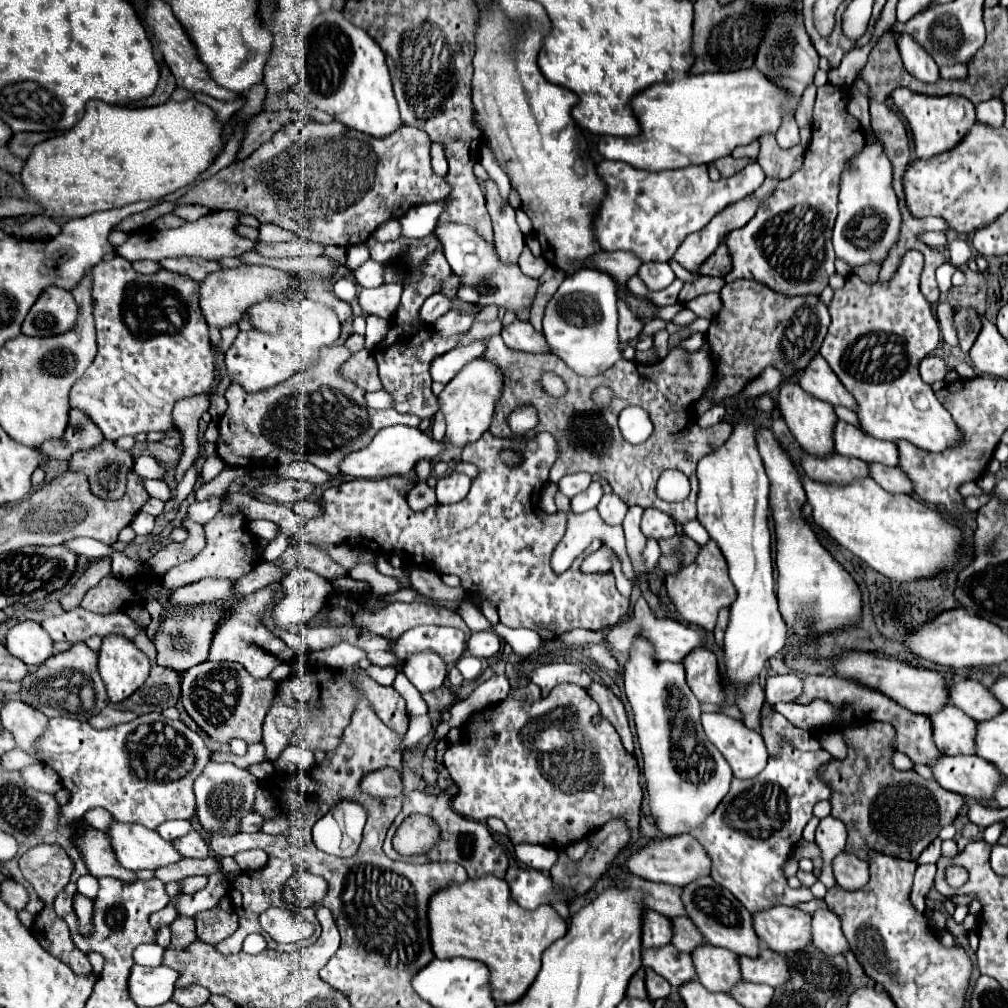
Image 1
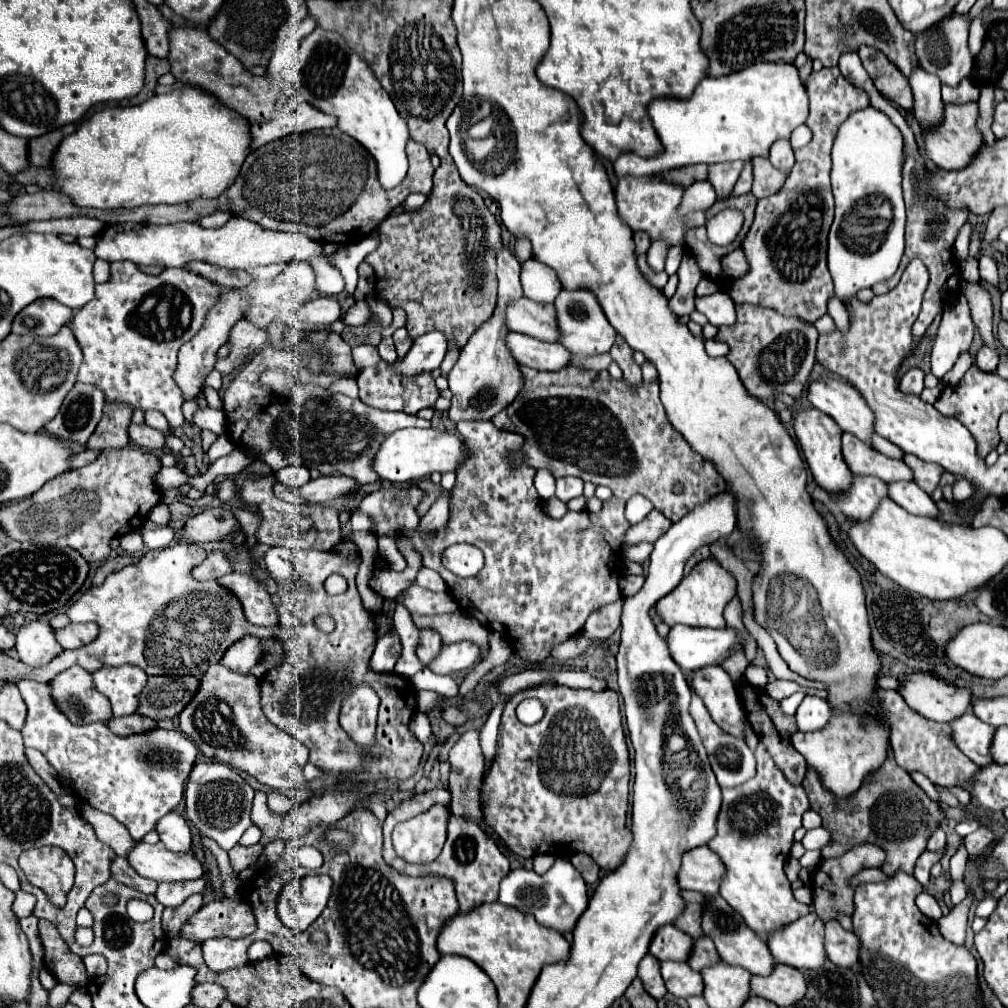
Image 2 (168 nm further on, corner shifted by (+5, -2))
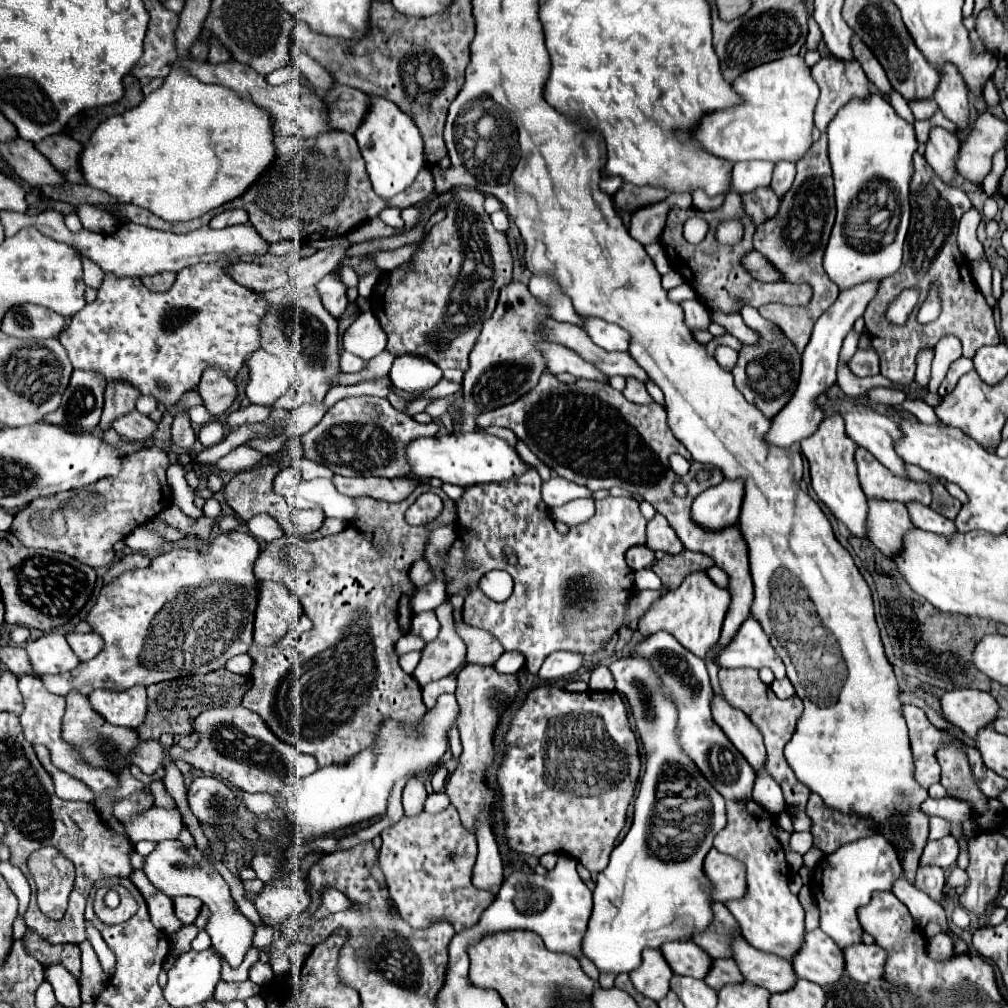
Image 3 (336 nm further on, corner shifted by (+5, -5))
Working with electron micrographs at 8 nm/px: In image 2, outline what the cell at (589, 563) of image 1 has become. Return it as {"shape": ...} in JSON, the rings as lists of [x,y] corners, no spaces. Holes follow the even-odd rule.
{"shape":[[[653,510],[645,520],[641,520],[639,524],[631,526],[625,534],[625,544],[637,544],[637,542],[655,542],[659,540],[659,536],[665,534],[665,530],[671,528],[671,520],[661,516],[661,512]]]}

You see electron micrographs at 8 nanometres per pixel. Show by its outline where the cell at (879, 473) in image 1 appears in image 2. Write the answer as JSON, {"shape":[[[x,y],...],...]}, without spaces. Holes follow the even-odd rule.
{"shape":[[[893,482],[889,484],[889,498],[897,502],[901,508],[905,508],[909,514],[925,516],[925,518],[939,518],[939,508],[929,498],[927,492],[923,492],[915,482]]]}

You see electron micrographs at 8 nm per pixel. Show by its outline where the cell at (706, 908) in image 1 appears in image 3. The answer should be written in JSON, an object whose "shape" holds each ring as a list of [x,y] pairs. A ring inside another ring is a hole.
{"shape":[[[741,935],[733,939],[731,951],[741,975],[749,983],[765,987],[769,993],[781,993],[793,987],[795,973],[789,961],[751,947]]]}

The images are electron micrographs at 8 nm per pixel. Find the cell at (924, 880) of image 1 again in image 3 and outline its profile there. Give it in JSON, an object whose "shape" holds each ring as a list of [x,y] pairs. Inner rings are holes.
{"shape":[[[949,835],[949,837],[943,837],[939,841],[929,841],[925,845],[925,851],[921,855],[921,861],[919,865],[925,867],[925,865],[937,865],[941,869],[947,869],[955,863],[959,855],[959,845],[957,841]]]}

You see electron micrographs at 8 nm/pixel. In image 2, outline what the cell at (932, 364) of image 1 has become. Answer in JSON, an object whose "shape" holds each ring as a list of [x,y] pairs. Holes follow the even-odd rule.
{"shape":[[[911,368],[907,374],[903,374],[903,378],[899,382],[901,392],[905,392],[905,394],[921,394],[921,390],[923,390],[923,378],[925,378],[923,370]]]}

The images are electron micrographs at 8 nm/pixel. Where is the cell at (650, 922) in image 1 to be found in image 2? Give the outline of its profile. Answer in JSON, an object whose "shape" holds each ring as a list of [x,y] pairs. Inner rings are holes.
{"shape":[[[663,926],[657,930],[649,952],[665,962],[665,960],[689,960],[689,948],[693,948],[693,938],[689,938],[685,932],[681,932],[675,926]]]}

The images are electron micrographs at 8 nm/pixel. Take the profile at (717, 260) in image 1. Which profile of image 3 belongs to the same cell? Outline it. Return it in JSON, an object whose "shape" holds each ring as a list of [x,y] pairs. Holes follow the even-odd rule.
{"shape":[[[751,251],[749,255],[743,257],[743,267],[749,271],[749,275],[757,281],[763,281],[763,283],[769,283],[769,281],[777,281],[779,275],[777,271],[773,271],[771,263],[757,251]]]}

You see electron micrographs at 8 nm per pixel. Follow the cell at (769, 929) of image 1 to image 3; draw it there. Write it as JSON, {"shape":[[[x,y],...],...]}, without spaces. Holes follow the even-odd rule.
{"shape":[[[821,929],[805,933],[801,949],[791,957],[797,977],[817,985],[831,985],[843,973],[843,951]]]}

